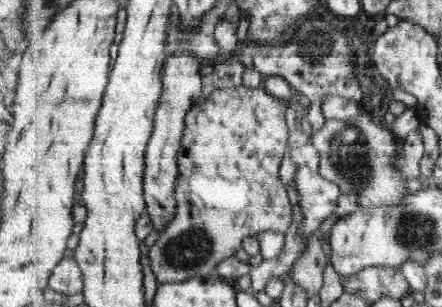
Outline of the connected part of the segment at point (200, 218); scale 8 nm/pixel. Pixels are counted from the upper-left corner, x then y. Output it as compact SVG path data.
M243 84L229 89L215 88L209 97L197 102L188 112L185 136L178 152L177 216L167 230L160 234L154 246L148 248L151 270L158 284L214 276L219 264L227 258L233 258L235 250L242 248L245 238L258 239L259 234L267 230L286 233L290 229L293 206L279 174L289 142L285 112L286 101L263 87L251 89Z

